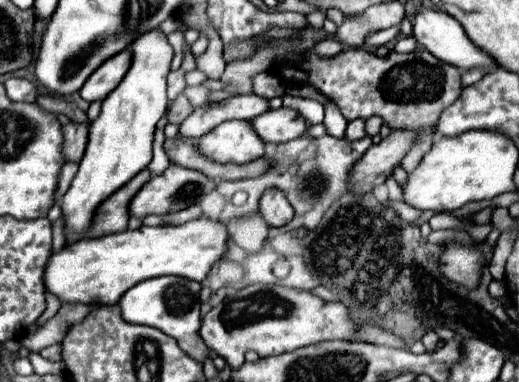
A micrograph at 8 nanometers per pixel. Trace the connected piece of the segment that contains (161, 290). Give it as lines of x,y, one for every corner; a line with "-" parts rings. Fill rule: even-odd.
160,276
160,278
150,278
150,280
136,284
120,298
118,304
122,308
124,320
128,320
132,324
144,324
144,326
164,330
168,336
176,338
178,346
190,358
204,364
208,348
206,348
204,340
200,338
200,290
202,290
202,286
188,278

